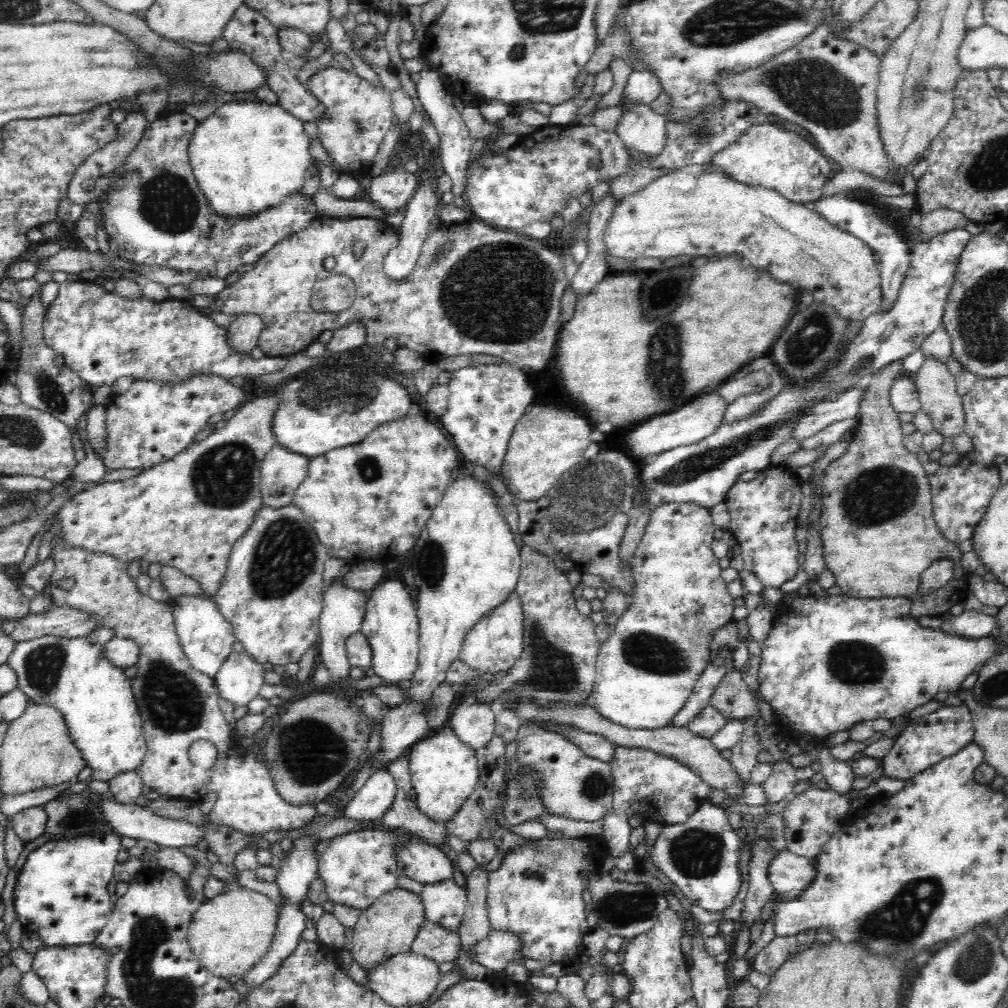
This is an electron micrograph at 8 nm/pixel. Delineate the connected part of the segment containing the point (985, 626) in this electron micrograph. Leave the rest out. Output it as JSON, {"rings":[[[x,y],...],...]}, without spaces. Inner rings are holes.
{"rings":[[[964,610],[952,622],[955,634],[970,640],[980,640],[997,630],[994,616],[973,610]]]}

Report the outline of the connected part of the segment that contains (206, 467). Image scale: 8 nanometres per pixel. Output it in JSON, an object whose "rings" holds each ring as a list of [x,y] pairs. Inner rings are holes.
{"rings":[[[266,395],[265,397],[256,398],[255,400],[248,401],[238,408],[236,414],[226,421],[223,428],[214,431],[209,436],[201,441],[192,441],[192,444],[185,448],[178,455],[174,456],[172,460],[155,464],[152,468],[143,470],[137,476],[128,478],[126,480],[114,481],[114,482],[102,482],[97,485],[93,485],[89,489],[78,493],[72,497],[69,501],[64,502],[59,512],[59,518],[61,518],[61,532],[59,542],[64,542],[65,546],[70,549],[84,549],[92,555],[109,555],[114,557],[116,561],[128,564],[128,562],[148,562],[148,564],[154,564],[154,562],[160,562],[162,566],[172,566],[177,568],[182,574],[189,576],[196,580],[197,584],[204,594],[210,598],[214,598],[216,590],[220,588],[220,582],[224,578],[224,572],[226,572],[226,565],[228,565],[229,557],[231,556],[232,546],[239,540],[240,536],[244,534],[250,528],[250,524],[254,523],[256,510],[260,510],[263,506],[263,498],[261,497],[261,462],[262,459],[274,448],[275,438],[273,438],[273,432],[271,431],[271,424],[278,404],[273,404],[273,398],[277,396]]]}

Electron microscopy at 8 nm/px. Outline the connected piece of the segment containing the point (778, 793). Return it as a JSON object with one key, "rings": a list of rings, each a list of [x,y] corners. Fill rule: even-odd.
{"rings":[[[776,762],[770,777],[762,788],[769,804],[776,804],[780,800],[794,795],[794,787],[799,780],[796,779],[795,768],[788,762]]]}

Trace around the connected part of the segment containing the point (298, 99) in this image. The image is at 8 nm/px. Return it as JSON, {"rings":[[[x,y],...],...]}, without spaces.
{"rings":[[[242,3],[225,24],[222,37],[232,48],[248,52],[248,55],[252,56],[252,59],[260,64],[264,72],[268,73],[267,86],[278,95],[278,105],[303,122],[312,122],[312,120],[318,120],[318,118],[326,116],[326,107],[288,69],[287,55],[281,50],[278,33],[276,27],[260,11],[256,11],[256,9]]]}

